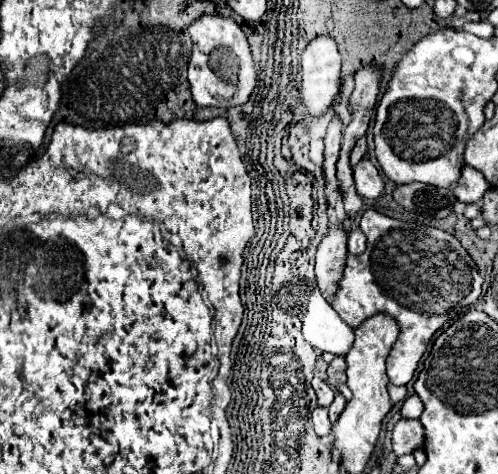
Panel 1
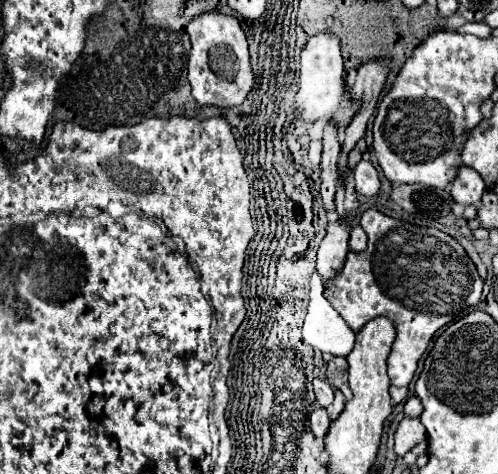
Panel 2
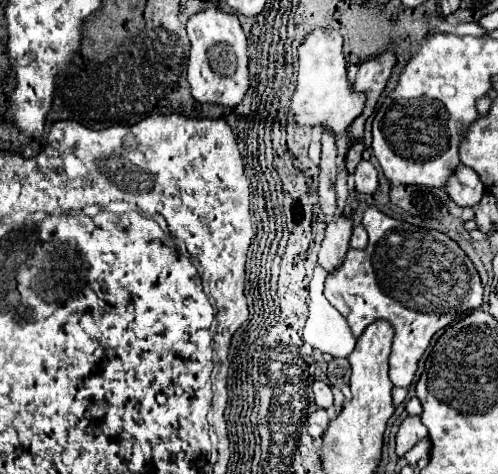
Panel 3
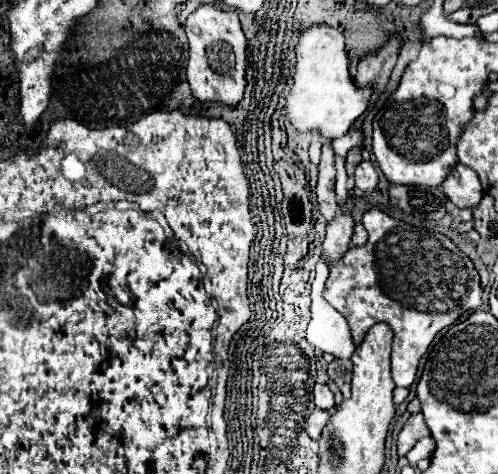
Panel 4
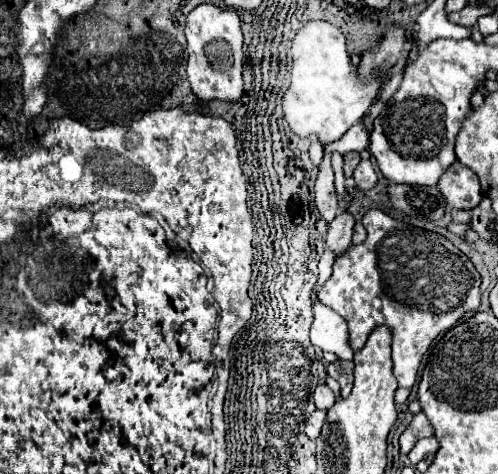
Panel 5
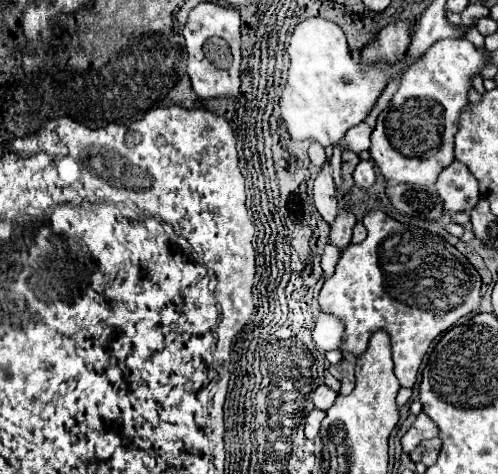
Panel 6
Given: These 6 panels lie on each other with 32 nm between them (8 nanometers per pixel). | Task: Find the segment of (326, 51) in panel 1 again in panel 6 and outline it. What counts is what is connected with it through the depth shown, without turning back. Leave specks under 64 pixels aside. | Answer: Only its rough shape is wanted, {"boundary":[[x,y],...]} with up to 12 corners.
{"boundary":[[434,2],[402,62],[364,68],[330,20],[302,20],[280,98],[292,138],[338,144],[428,44],[464,38]]}

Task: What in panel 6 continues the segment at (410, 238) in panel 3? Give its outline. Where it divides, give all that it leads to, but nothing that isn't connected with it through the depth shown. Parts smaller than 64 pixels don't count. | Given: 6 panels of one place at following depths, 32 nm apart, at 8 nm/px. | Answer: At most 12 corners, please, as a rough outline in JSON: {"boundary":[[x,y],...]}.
{"boundary":[[380,210],[318,302],[358,356],[388,330],[412,388],[430,342],[480,306],[448,240]]}

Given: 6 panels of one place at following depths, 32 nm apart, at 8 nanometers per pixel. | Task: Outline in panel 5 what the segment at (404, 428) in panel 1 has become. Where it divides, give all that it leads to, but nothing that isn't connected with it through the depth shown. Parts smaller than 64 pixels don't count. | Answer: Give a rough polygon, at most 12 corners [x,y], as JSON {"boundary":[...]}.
{"boundary":[[420,412],[400,436],[400,454],[408,454],[424,436],[432,436],[428,418]]}

